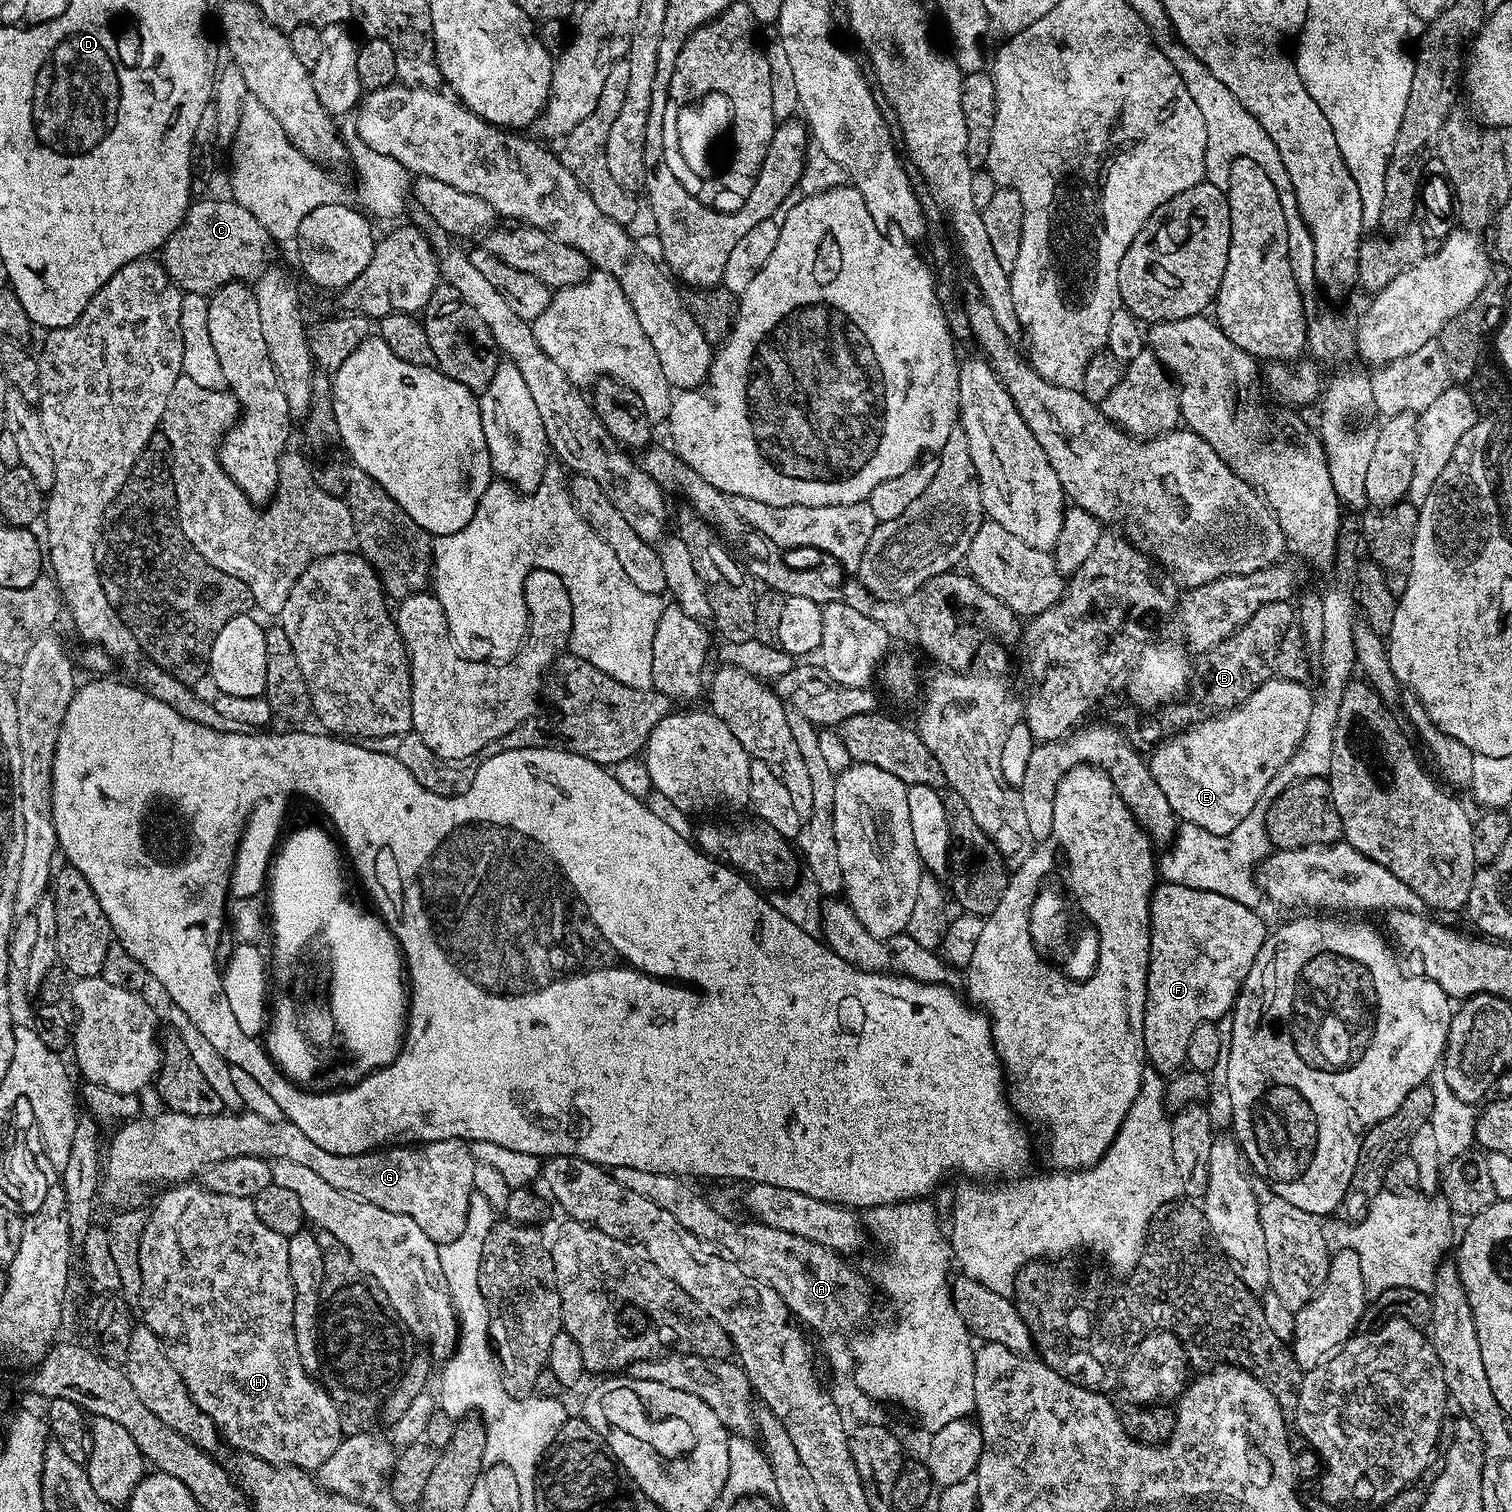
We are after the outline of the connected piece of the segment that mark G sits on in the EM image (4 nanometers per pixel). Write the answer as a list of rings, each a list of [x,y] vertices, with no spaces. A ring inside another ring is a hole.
[[[160,1110],[157,1116],[141,1115],[139,1118],[125,1119],[120,1129],[112,1138],[112,1145],[106,1148],[106,1180],[116,1188],[128,1188],[131,1184],[152,1184],[155,1180],[172,1180],[168,1182],[186,1182],[196,1178],[205,1171],[206,1166],[222,1162],[235,1156],[263,1156],[277,1160],[299,1162],[319,1174],[325,1182],[330,1182],[334,1190],[347,1192],[358,1200],[365,1200],[374,1206],[382,1206],[382,1210],[390,1210],[394,1214],[402,1214],[414,1218],[422,1230],[426,1230],[426,1238],[433,1240],[437,1246],[454,1242],[462,1230],[466,1230],[466,1218],[470,1210],[470,1198],[474,1191],[474,1168],[476,1160],[472,1157],[472,1149],[467,1140],[439,1140],[433,1144],[419,1146],[389,1146],[360,1156],[343,1156],[330,1154],[330,1150],[322,1150],[318,1142],[310,1142],[298,1126],[284,1120],[270,1122],[259,1116],[253,1116],[247,1110],[239,1114],[219,1116],[191,1116],[171,1110]]]

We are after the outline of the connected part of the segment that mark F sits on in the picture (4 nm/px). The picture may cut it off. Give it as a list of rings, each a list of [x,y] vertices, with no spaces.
[[[1167,882],[1157,883],[1152,892],[1150,902],[1150,918],[1152,919],[1152,937],[1150,938],[1150,962],[1148,963],[1148,1001],[1144,1007],[1144,1055],[1147,1063],[1161,1074],[1176,1074],[1185,1067],[1190,1050],[1190,1042],[1198,1030],[1198,1026],[1205,1022],[1220,1022],[1233,1009],[1240,988],[1245,978],[1250,974],[1254,962],[1258,958],[1264,940],[1270,935],[1270,928],[1264,925],[1264,920],[1259,916],[1256,908],[1242,906],[1242,902],[1234,902],[1234,898],[1226,898],[1222,894],[1203,892],[1190,886],[1178,886]]]

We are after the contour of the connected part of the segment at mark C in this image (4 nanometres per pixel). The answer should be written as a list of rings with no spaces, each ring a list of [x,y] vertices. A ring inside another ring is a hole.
[[[231,198],[199,200],[189,204],[184,221],[176,227],[174,234],[164,243],[162,263],[168,272],[168,277],[180,287],[181,293],[193,292],[207,297],[211,297],[212,293],[235,280],[248,282],[260,277],[264,269],[269,267],[268,251],[274,247],[274,244],[268,232],[258,222],[258,218],[254,218],[254,214],[246,210],[246,206],[242,206],[237,200]]]

